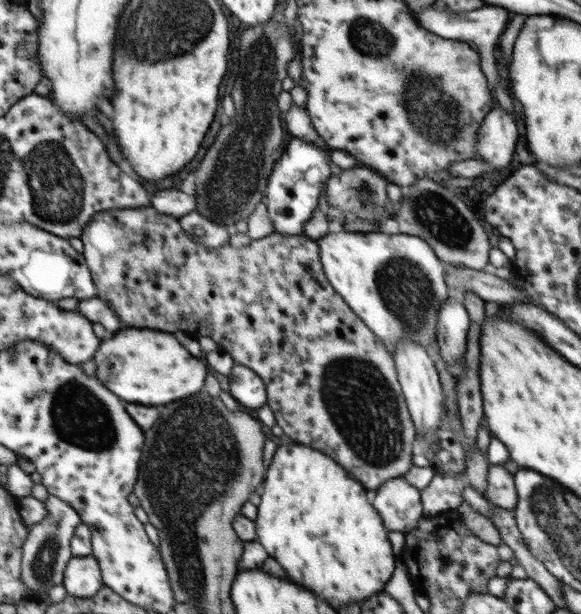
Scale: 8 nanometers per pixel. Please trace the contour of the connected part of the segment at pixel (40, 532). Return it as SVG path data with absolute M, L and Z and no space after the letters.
M48 494L44 504L44 518L39 524L28 527L28 536L22 547L21 579L28 587L29 597L35 597L41 591L47 593L54 585L62 583L65 568L73 556L71 538L74 536L75 528L81 524L76 509L58 497Z

